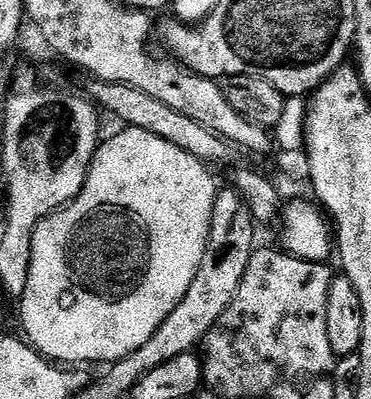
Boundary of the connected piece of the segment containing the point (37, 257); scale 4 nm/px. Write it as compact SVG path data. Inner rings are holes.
M125 126L124 131L103 140L96 149L84 188L78 197L66 207L60 208L50 217L46 217L36 226L34 241L32 242L32 260L30 261L30 281L26 281L20 303L20 323L24 326L23 334L27 342L44 356L45 359L55 361L60 365L88 365L84 363L104 363L111 365L130 353L142 349L150 337L174 313L174 309L186 297L188 286L198 273L202 265L202 257L206 253L206 245L210 237L210 221L212 210L216 204L218 184L212 180L207 166L195 159L190 153L182 153L178 145L170 145L170 141L162 141L162 137L154 137L154 133L146 133L146 129L134 129Z

